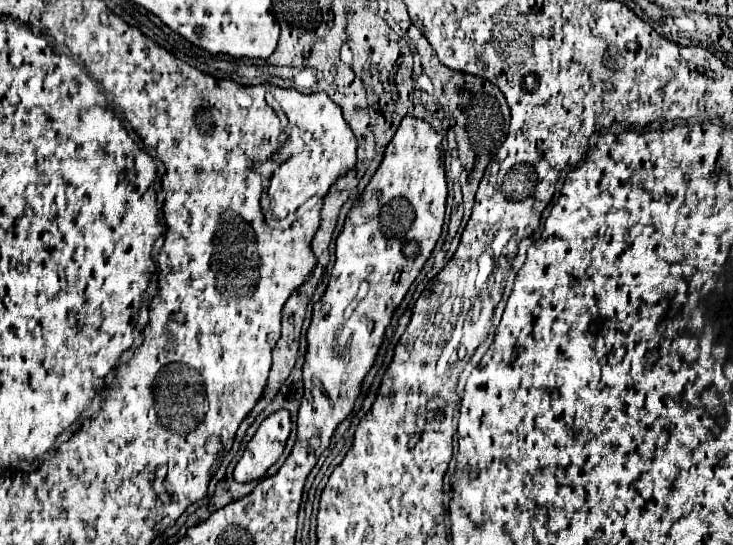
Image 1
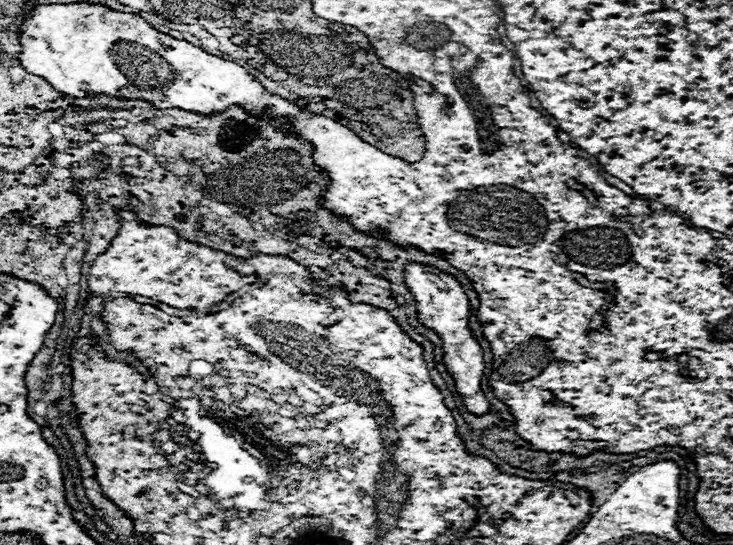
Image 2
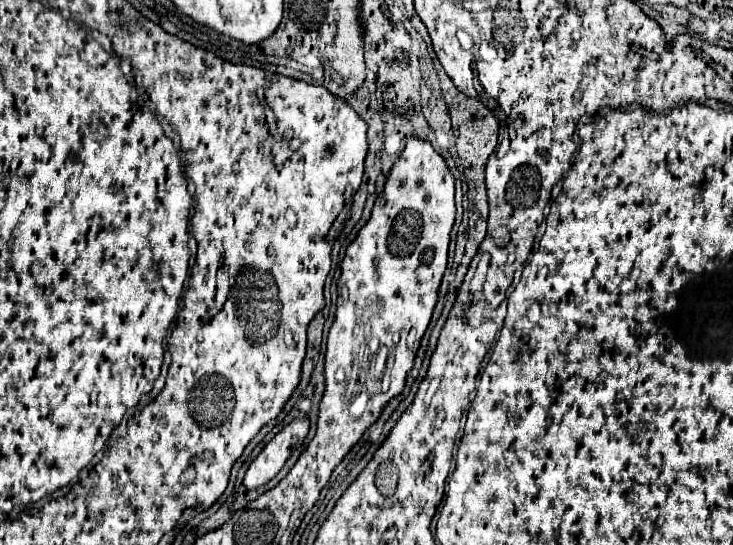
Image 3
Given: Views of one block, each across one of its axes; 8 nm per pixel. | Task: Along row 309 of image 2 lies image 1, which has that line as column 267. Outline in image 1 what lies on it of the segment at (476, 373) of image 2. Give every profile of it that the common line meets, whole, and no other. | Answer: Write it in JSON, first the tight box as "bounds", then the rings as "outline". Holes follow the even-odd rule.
{"bounds":[234,410,290,482],"outline":[[[278,410],[268,416],[248,442],[240,462],[234,468],[236,482],[258,480],[280,458],[290,434],[288,410]]]}

